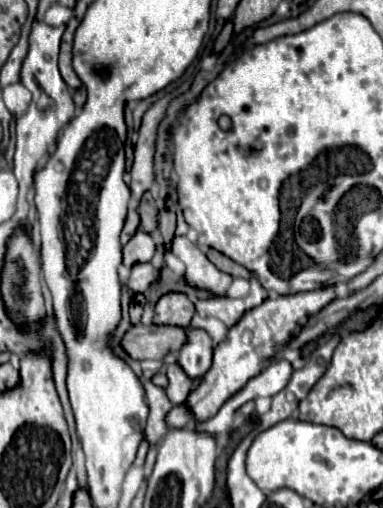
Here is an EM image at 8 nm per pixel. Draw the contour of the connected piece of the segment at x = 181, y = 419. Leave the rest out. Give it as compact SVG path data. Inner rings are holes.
M176 405L168 411L166 415L166 425L168 429L186 429L186 427L192 427L194 425L194 417L192 413L188 411L186 405ZM188 423L188 425L186 425Z

